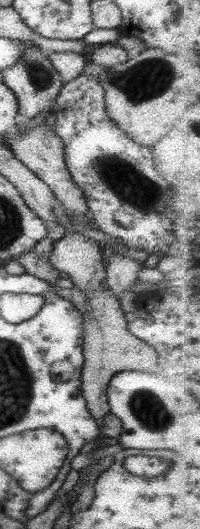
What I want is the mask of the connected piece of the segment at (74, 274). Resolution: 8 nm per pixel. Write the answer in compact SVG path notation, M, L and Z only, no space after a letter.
M70 230L70 232L65 233L58 242L54 243L53 249L48 257L48 264L50 264L50 266L52 266L55 270L58 270L60 273L62 273L62 276L68 275L70 281L72 281L73 283L73 287L76 287L76 289L78 289L78 291L80 291L80 293L82 293L82 295L86 297L84 298L84 301L86 301L86 303L88 303L88 307L90 307L90 310L88 310L86 314L81 315L82 323L83 323L82 355L84 357L84 361L82 362L82 375L81 375L81 387L80 387L82 397L84 398L86 404L86 409L88 409L88 411L90 412L90 415L92 416L92 419L94 419L94 422L98 424L98 435L94 437L94 448L90 452L94 452L94 450L100 450L100 448L104 448L104 446L106 446L107 443L106 437L102 435L102 418L104 418L104 415L108 414L109 412L109 407L107 404L105 392L109 383L108 381L110 381L110 377L112 377L112 375L114 375L115 373L118 373L118 371L154 371L154 369L156 369L156 353L152 351L152 347L148 347L148 345L144 345L144 343L142 343L140 339L134 339L134 335L130 335L130 333L126 331L126 323L128 322L124 319L124 315L120 308L118 298L116 298L116 296L112 296L112 294L110 294L110 290L108 290L108 288L106 288L103 285L103 280L105 279L105 270L104 270L104 265L102 264L102 260L104 258L104 255L101 253L100 250L101 247L98 247L97 243L95 243L92 239L89 239L88 237L81 235L81 233L75 233L74 230Z

